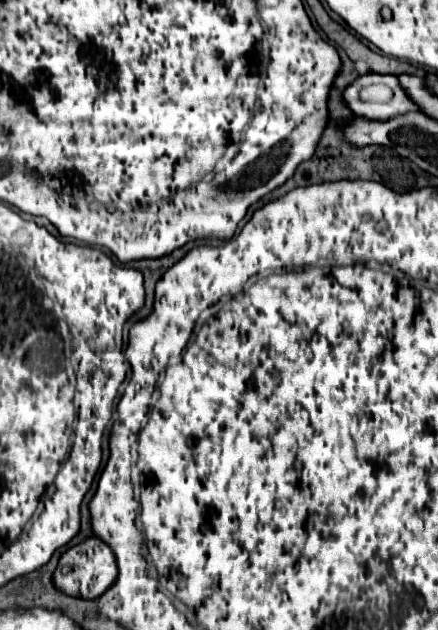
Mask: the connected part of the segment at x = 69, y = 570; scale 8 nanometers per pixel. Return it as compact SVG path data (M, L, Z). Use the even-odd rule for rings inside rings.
M88 536L86 540L68 548L60 556L52 580L54 580L54 586L68 596L74 596L74 598L80 596L86 600L94 600L112 586L116 574L118 574L118 570L116 570L116 558L114 558L112 550L100 538Z

